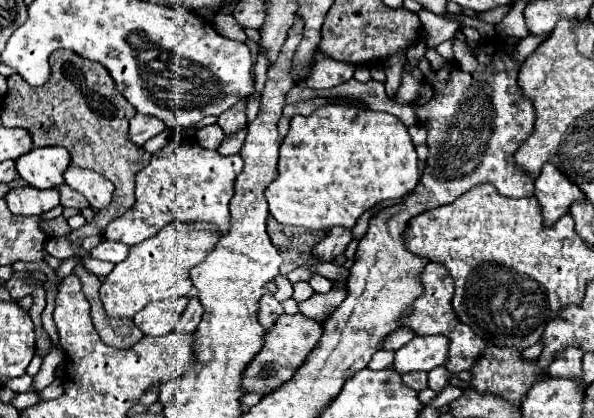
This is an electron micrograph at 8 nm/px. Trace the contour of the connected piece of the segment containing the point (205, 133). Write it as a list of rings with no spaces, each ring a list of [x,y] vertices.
[[[209,124],[209,126],[203,126],[203,128],[197,130],[197,140],[199,140],[199,144],[203,144],[205,148],[217,150],[223,138],[225,138],[225,134],[223,134],[223,130],[219,128],[219,124]]]

